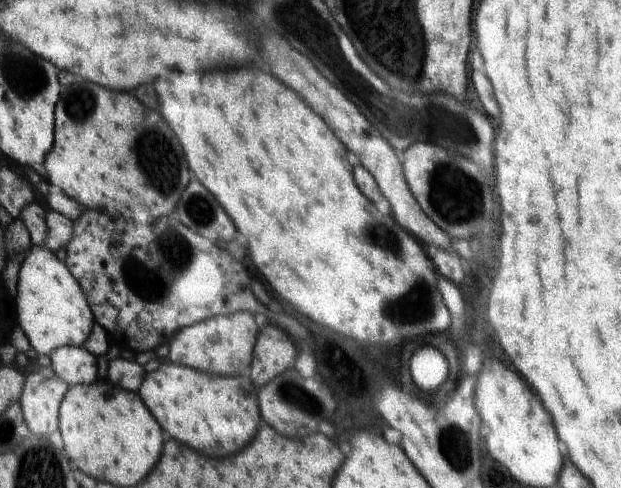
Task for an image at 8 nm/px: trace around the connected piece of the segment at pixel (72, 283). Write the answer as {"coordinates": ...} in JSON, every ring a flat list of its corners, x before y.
{"coordinates":[[31,245,19,268,16,294,17,324,32,346,33,355,54,352,61,346,84,346,95,316,78,280,46,246]]}

